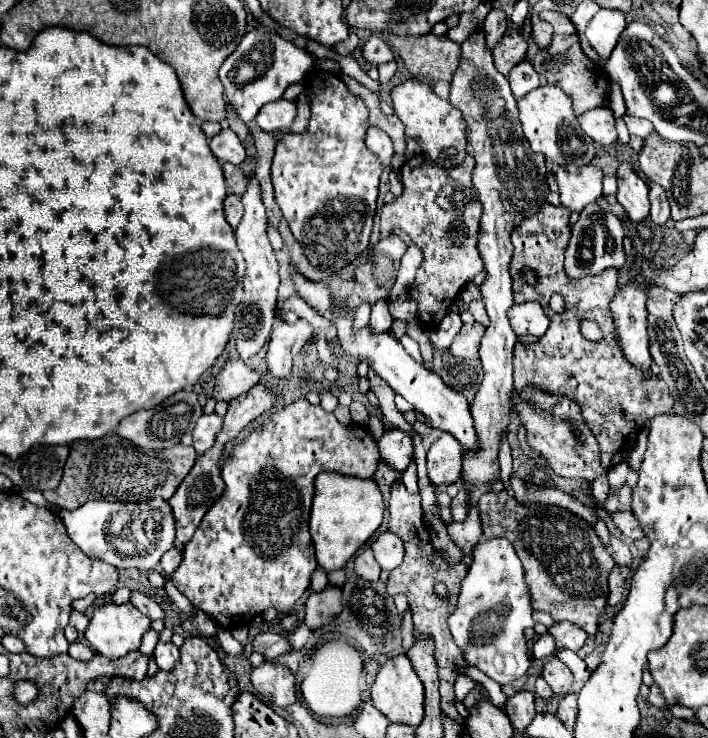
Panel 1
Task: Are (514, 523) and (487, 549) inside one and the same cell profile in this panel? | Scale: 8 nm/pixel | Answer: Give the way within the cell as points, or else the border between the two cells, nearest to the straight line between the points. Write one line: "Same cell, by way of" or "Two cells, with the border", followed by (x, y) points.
Two cells, with the border (484, 536), (487, 538), (502, 537), (510, 541), (518, 558), (522, 561), (525, 579), (530, 587), (531, 601), (535, 611)

